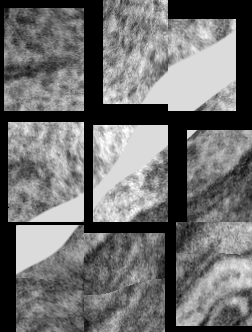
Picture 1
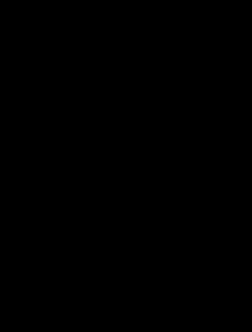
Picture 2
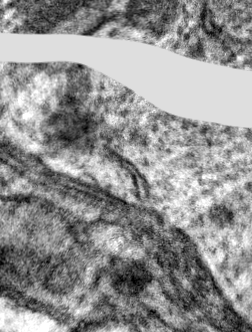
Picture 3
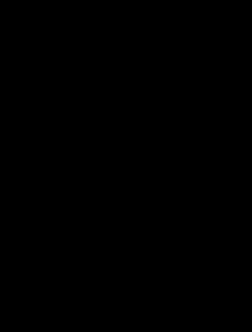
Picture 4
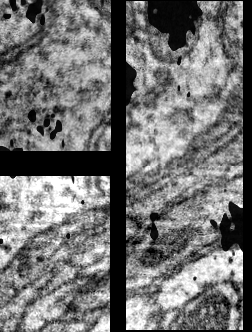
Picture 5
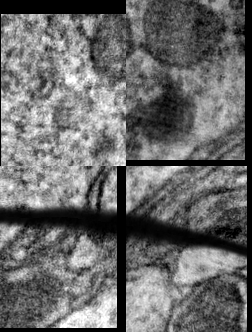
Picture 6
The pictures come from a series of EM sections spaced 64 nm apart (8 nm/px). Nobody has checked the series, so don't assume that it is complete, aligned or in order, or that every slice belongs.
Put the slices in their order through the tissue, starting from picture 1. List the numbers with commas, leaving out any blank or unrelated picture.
1, 5, 3, 6

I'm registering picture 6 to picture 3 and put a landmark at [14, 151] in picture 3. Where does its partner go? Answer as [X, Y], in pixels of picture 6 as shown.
[220, 137]

